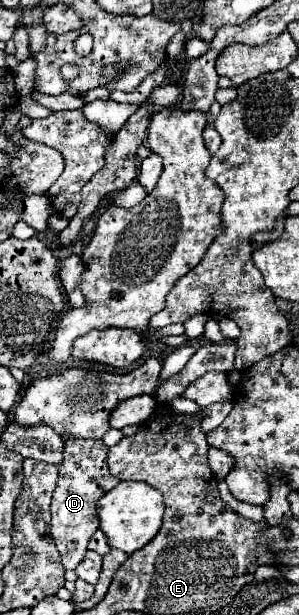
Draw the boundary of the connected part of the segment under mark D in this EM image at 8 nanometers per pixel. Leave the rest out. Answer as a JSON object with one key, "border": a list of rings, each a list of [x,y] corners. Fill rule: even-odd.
{"border":[[[67,437],[63,441],[63,463],[51,503],[51,535],[61,553],[65,569],[75,569],[87,553],[87,543],[97,531],[97,501],[119,483],[107,467],[107,445],[101,439]]]}

